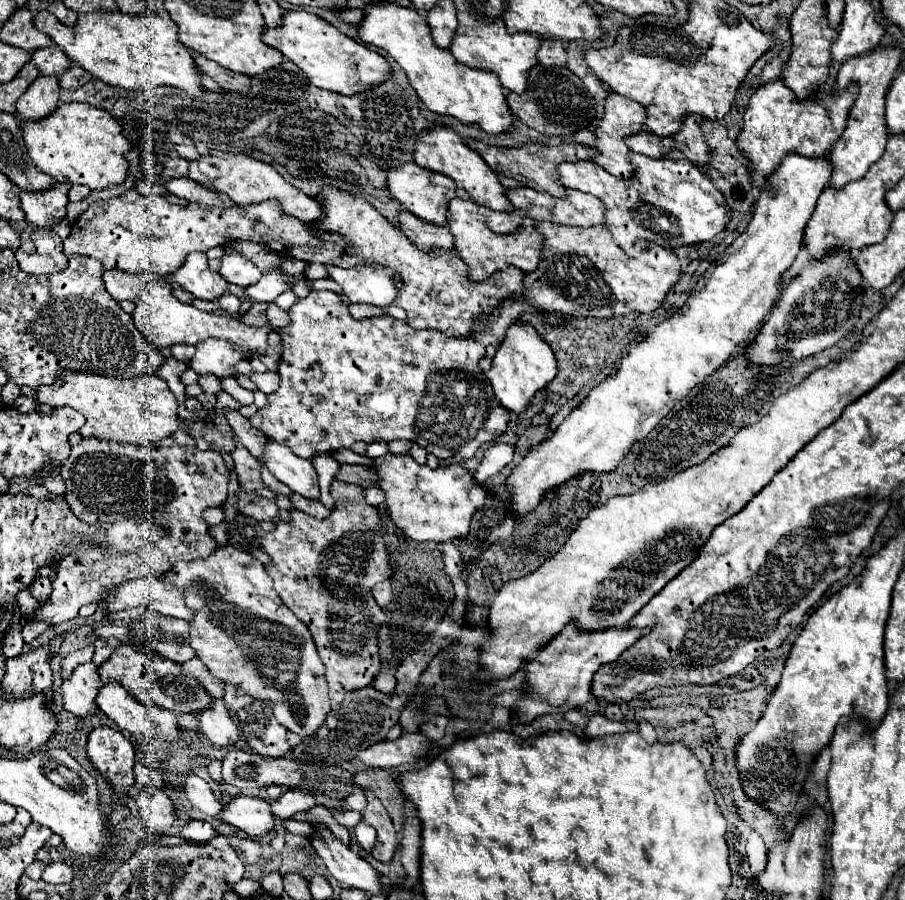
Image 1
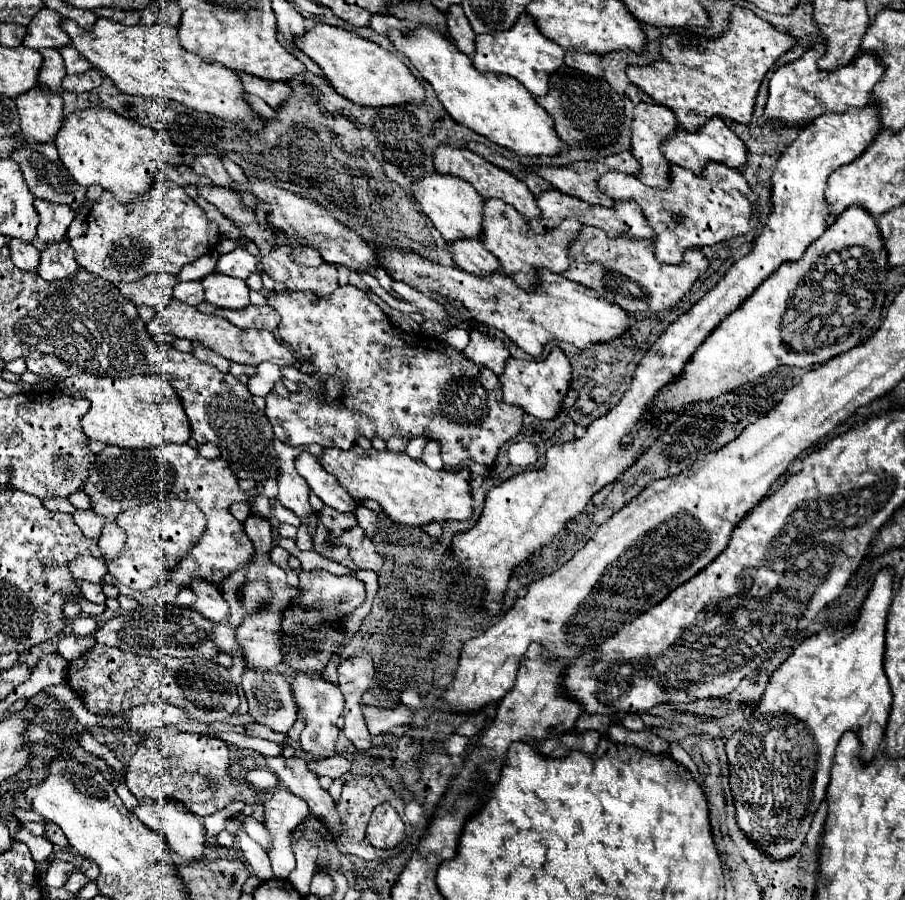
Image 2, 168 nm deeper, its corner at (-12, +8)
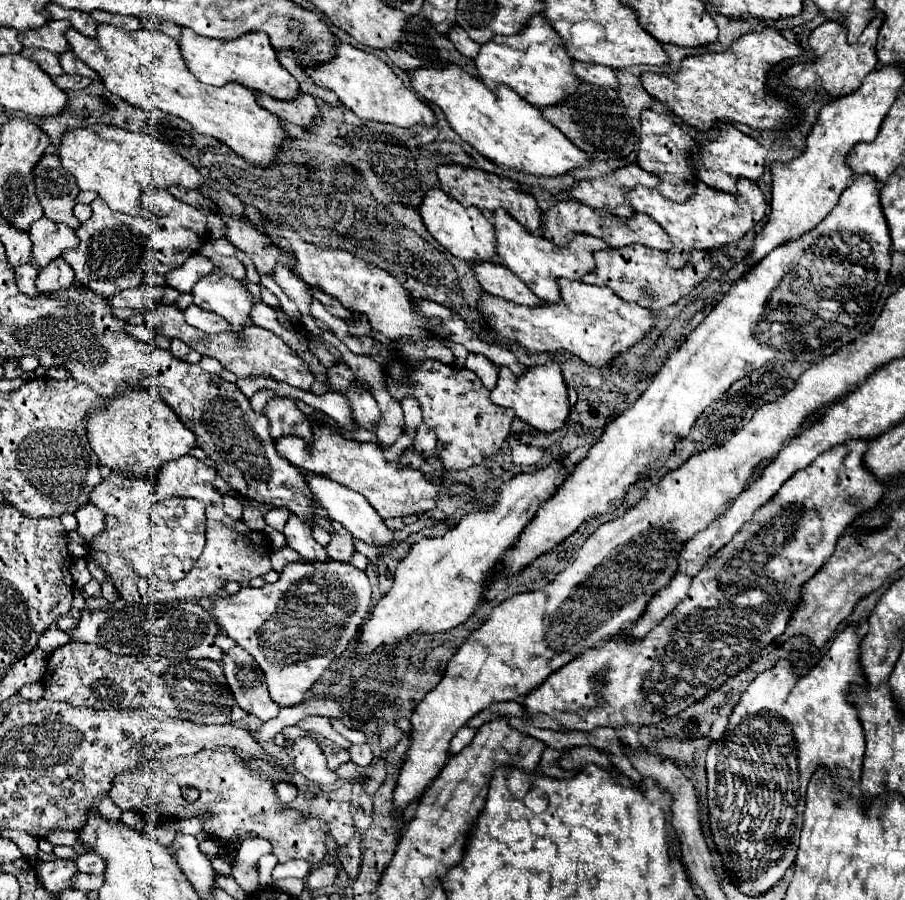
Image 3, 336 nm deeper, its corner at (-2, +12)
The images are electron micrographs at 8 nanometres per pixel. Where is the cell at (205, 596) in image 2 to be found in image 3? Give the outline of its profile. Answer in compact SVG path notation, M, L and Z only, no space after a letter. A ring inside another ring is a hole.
M329 560L323 564L291 562L285 566L275 584L265 584L263 588L243 588L233 596L221 598L215 606L211 606L211 614L221 630L255 658L265 674L271 698L279 706L295 706L305 698L331 662L339 658L355 640L359 626L369 614L369 608L371 584L367 574L357 570L353 564Z

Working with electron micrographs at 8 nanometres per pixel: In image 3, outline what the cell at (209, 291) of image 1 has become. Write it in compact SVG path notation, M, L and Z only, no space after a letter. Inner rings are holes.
M215 268L203 276L191 290L195 304L229 322L233 332L243 332L251 324L251 308L257 298L247 290L243 280Z

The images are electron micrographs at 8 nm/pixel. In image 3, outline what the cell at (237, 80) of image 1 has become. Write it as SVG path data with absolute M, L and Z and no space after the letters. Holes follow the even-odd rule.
M255 96L263 108L267 108L271 114L279 116L281 120L299 124L303 128L313 126L319 118L319 106L317 100L311 96L299 96L299 100L293 100L291 104L283 104L283 100L267 100L267 96Z

